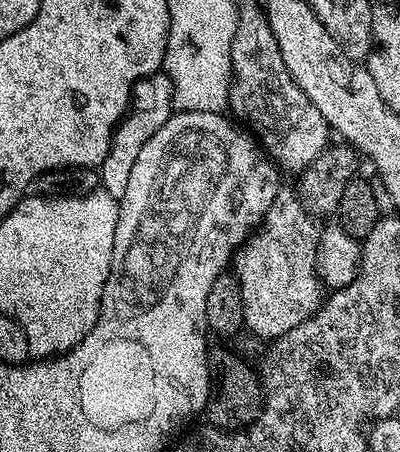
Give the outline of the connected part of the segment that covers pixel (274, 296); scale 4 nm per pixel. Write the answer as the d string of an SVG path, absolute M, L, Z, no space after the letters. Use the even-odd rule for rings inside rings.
M279 187L272 206L268 206L268 214L261 224L251 231L246 241L238 247L232 261L232 274L240 282L240 294L244 302L245 327L251 328L258 336L263 336L266 342L273 342L283 336L300 322L304 322L322 305L324 285L318 279L318 238L320 224L314 220L310 209L302 205L293 187Z

